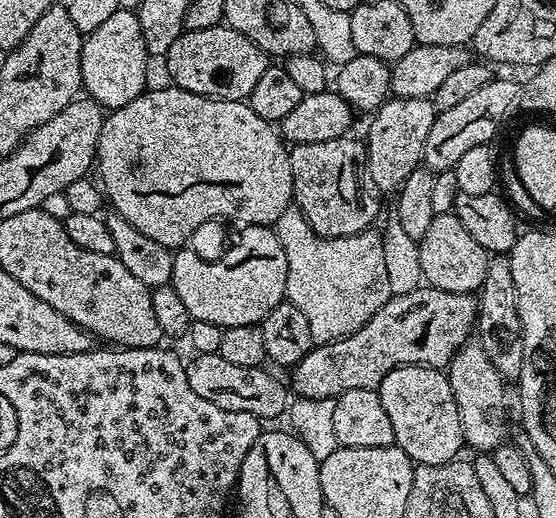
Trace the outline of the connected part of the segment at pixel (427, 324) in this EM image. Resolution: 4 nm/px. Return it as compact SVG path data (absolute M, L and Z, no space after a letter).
M425 284L418 287L412 292L404 292L403 294L396 294L390 297L384 304L384 308L380 308L380 312L376 312L376 316L372 316L372 320L368 320L368 324L364 324L354 334L349 334L346 338L341 338L335 342L328 342L325 344L315 345L313 350L310 350L304 356L304 360L300 360L292 368L294 374L294 386L292 382L292 390L298 398L313 398L315 400L333 400L339 398L344 392L352 392L353 390L377 390L378 385L384 380L384 376L388 376L388 372L392 372L398 366L432 366L435 368L449 367L450 361L457 356L458 351L463 346L467 345L469 336L475 329L479 316L478 304L474 294L457 294L456 292L444 292L437 290L434 286L427 286Z

